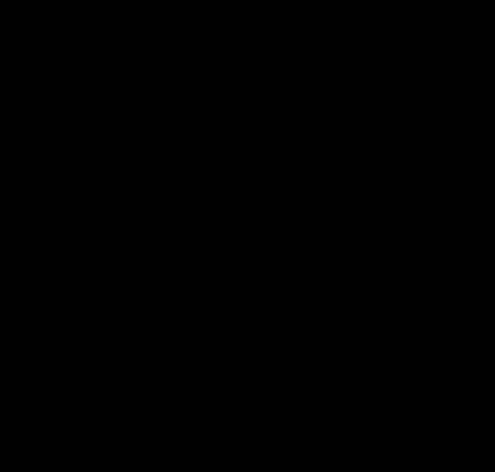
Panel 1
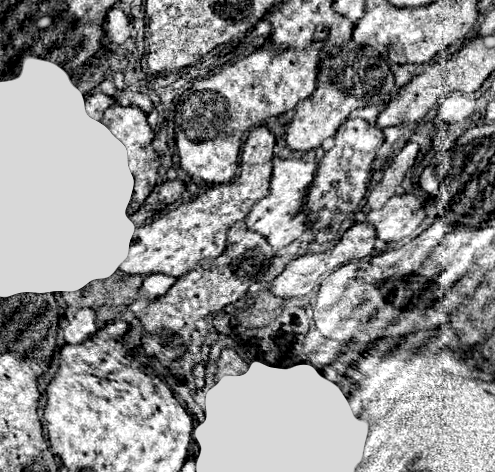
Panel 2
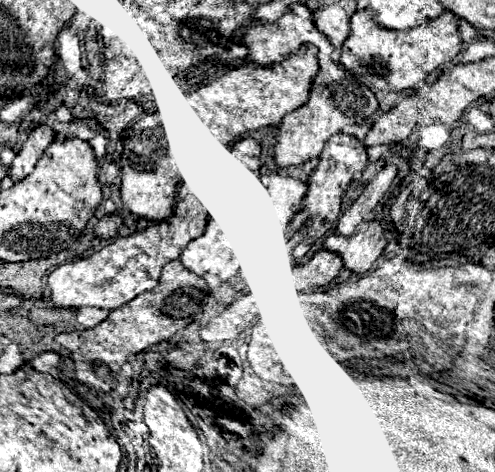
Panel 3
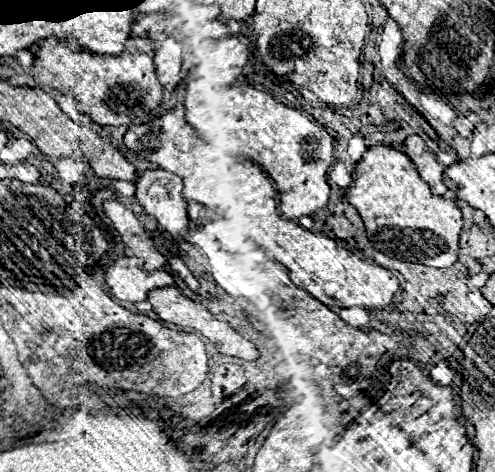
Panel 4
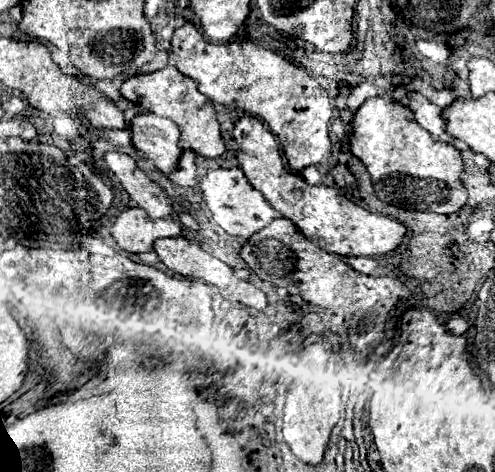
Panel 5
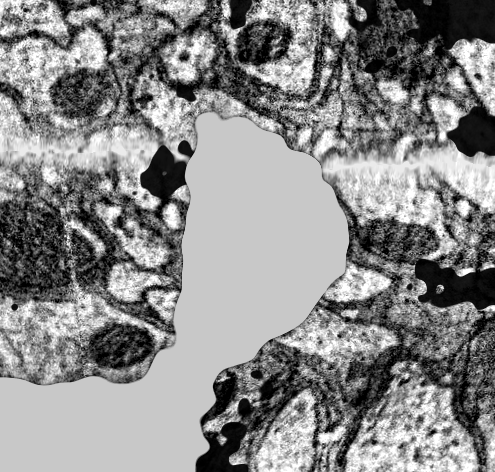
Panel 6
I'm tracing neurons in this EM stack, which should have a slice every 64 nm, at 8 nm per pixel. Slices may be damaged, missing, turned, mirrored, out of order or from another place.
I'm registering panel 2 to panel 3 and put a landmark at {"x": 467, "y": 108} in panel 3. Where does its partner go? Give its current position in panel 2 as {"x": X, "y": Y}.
{"x": 489, "y": 77}

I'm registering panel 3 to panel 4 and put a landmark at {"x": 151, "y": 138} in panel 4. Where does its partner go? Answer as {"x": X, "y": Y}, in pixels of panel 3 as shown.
{"x": 352, "y": 101}

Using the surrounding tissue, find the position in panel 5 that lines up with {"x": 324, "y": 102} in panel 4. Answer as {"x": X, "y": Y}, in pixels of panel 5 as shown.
{"x": 322, "y": 54}

